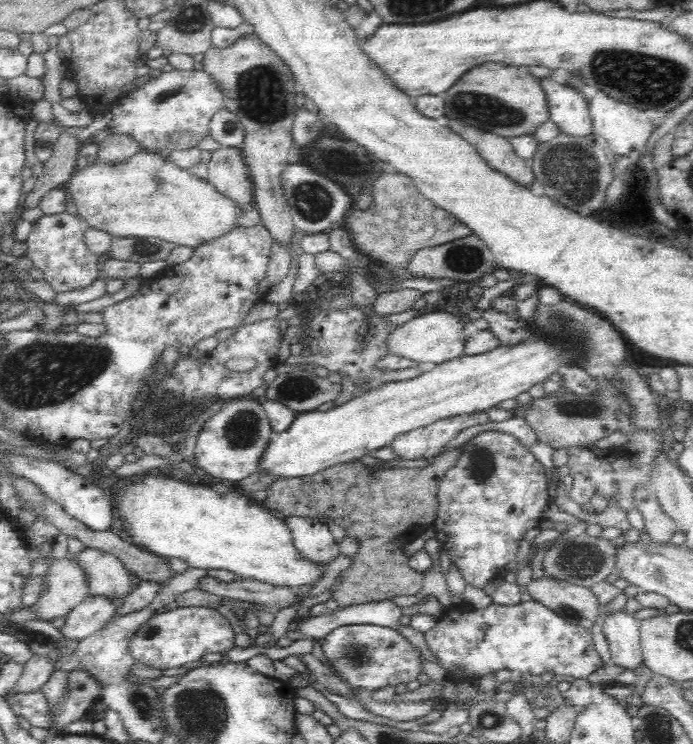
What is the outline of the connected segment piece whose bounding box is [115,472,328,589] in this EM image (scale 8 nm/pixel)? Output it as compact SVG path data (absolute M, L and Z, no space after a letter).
M158 472L146 476L136 484L128 484L118 492L115 510L118 511L126 530L138 546L144 546L150 553L163 558L179 558L190 568L222 569L233 572L239 579L255 580L274 586L300 588L316 584L328 564L308 560L294 546L292 531L287 521L274 516L264 507L248 502L246 496L236 492L220 494L210 487L190 486L185 480L164 477Z

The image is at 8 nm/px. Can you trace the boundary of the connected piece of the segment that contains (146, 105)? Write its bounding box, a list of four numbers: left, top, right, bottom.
[110,70,224,150]

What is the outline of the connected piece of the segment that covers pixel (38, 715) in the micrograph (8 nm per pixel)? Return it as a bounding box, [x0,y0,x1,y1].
[6,690,51,728]

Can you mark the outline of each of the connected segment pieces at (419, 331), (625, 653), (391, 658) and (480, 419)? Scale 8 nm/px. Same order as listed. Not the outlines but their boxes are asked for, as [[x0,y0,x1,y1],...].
[[386,312,466,367],[596,608,642,675],[319,624,422,694],[390,411,490,460]]

